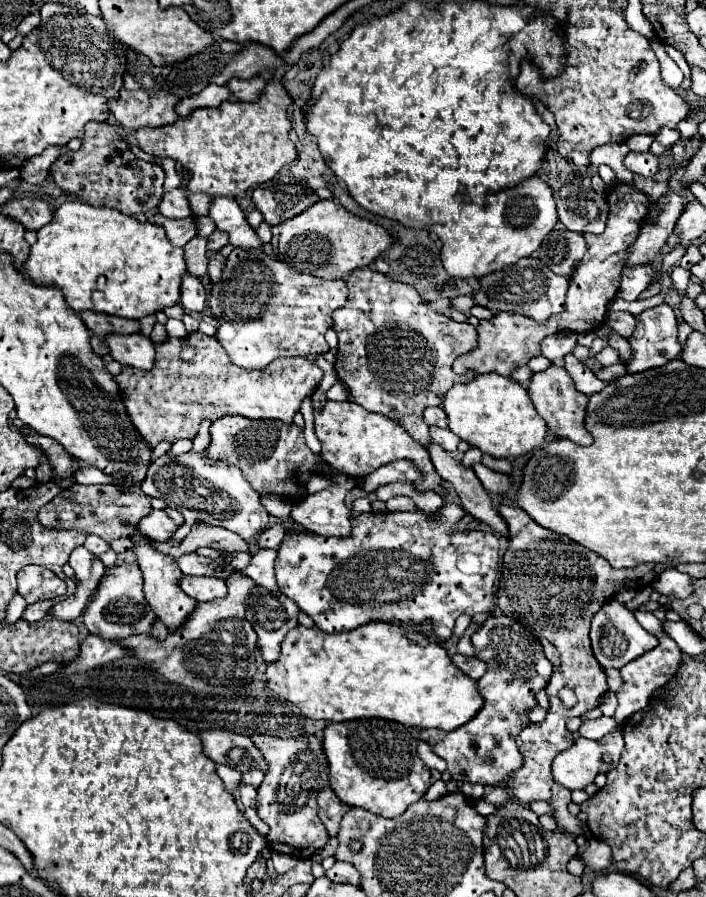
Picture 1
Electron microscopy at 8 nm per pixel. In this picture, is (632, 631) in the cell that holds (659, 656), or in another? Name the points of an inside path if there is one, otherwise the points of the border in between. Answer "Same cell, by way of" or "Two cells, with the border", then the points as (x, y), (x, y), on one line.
Two cells, with the border (628, 665), (635, 658), (640, 658), (645, 652), (653, 650), (658, 644), (657, 637), (653, 636), (653, 633), (645, 630), (639, 624), (634, 613)

